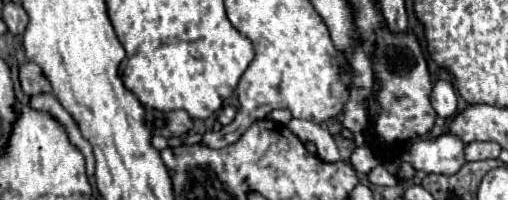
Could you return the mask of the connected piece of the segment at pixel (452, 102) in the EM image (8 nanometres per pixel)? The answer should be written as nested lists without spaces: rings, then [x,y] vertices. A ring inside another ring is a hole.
[[[438,81],[432,89],[432,97],[430,97],[430,103],[434,107],[434,111],[440,115],[440,117],[450,117],[456,113],[456,91],[452,87],[452,83],[448,81]]]

